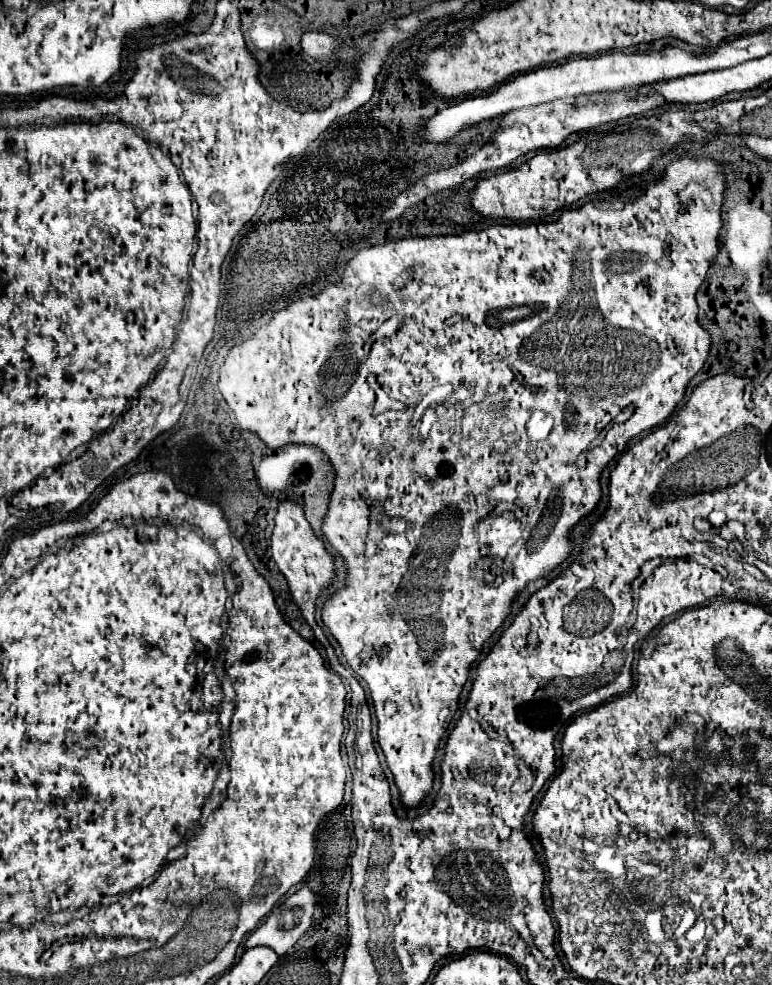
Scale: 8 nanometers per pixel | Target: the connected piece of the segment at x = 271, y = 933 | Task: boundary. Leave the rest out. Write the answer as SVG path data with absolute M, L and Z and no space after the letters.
M299 889L265 917L265 921L245 941L245 949L265 945L271 947L277 955L285 955L309 929L315 903L317 895L311 889Z

